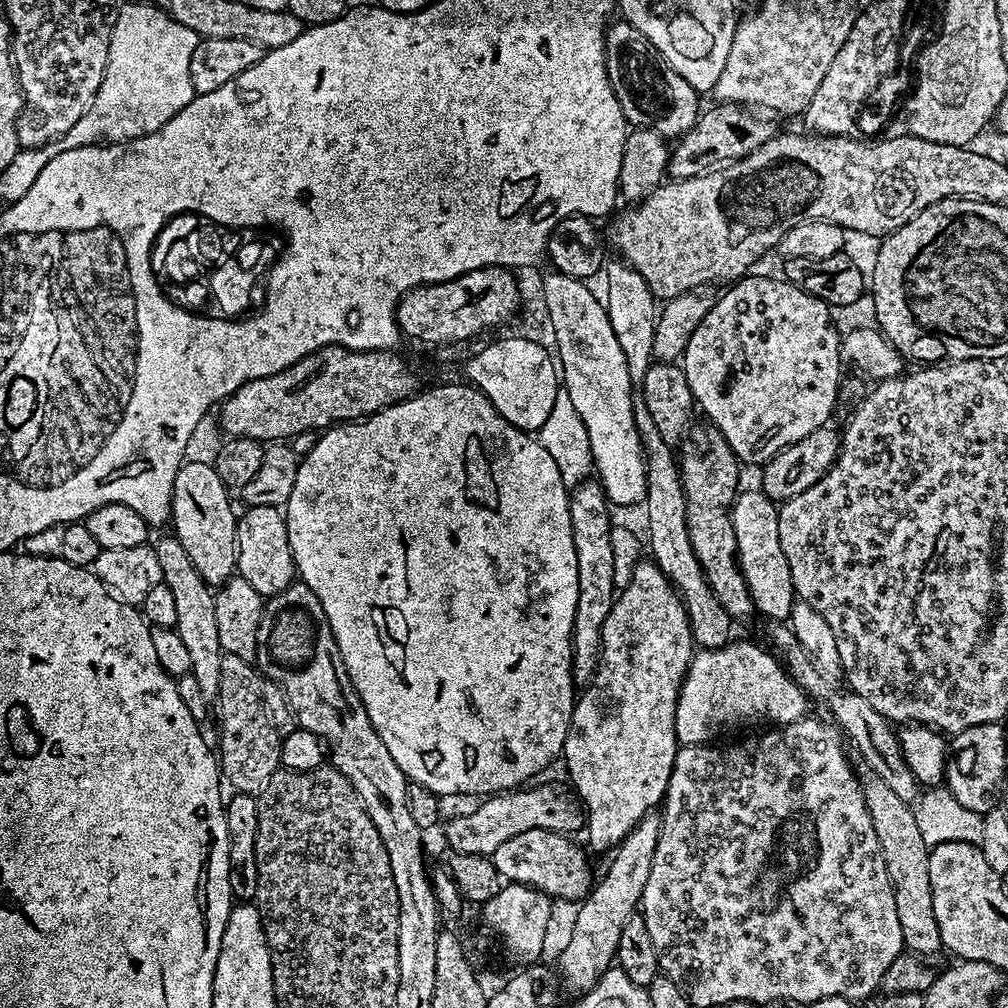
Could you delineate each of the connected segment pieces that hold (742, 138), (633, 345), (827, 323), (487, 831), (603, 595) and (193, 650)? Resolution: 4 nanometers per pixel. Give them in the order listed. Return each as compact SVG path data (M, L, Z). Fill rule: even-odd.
M718 102L710 109L707 107L691 130L675 141L668 158L667 175L674 180L703 176L717 166L749 156L776 134L773 124L758 116L761 115L738 104Z
M609 261L604 268L605 274L606 296L604 294L604 303L607 316L622 353L624 353L624 358L626 358L632 386L631 407L640 408L640 404L646 404L644 391L641 390L642 382L645 380L646 370L654 360L654 330L656 329L658 302L647 286L646 280L623 261Z
M749 274L733 283L732 288L721 300L717 299L713 303L712 309L698 322L698 330L690 334L690 342L686 346L682 357L682 367L686 374L686 382L690 382L692 398L697 409L700 408L708 415L708 420L716 424L719 439L730 446L730 450L736 455L736 459L741 465L757 464L763 466L768 461L774 459L781 450L814 434L814 430L825 427L832 416L832 411L836 408L836 395L840 392L840 360L842 361L842 336L836 333L836 328L832 325L833 309L822 302L814 294L806 294L806 290L798 290L788 280L777 278L771 280L768 276L756 276Z
M567 783L544 784L541 788L525 787L507 794L492 794L481 799L473 812L456 816L444 832L448 835L448 848L467 856L492 856L493 852L514 835L526 830L546 830L573 834L585 827L586 812L575 791Z
M596 478L583 480L571 489L568 505L574 534L574 554L578 554L578 606L574 610L572 631L572 679L577 685L584 686L596 675L600 665L602 626L606 626L606 618L618 592L614 584L614 553L611 545L614 520L608 517L610 503Z
M174 534L164 536L155 541L158 563L162 565L163 584L170 586L174 593L175 608L178 613L176 633L182 638L186 650L190 650L190 675L197 679L202 694L206 694L209 702L220 699L222 686L222 658L226 654L221 639L218 638L218 610L216 609L216 592L213 585L207 584L198 574L194 562L190 562L190 554L186 554L186 546Z

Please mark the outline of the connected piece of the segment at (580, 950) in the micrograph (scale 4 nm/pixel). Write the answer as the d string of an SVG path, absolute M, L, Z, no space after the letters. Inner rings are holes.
M649 814L630 830L630 834L616 846L612 861L608 864L608 873L591 885L591 889L579 901L580 909L572 920L572 937L564 944L560 952L558 980L575 994L588 992L604 979L605 972L613 967L618 950L618 938L622 938L622 929L626 922L637 915L640 899L646 890L646 881L650 878L650 866L654 862L654 850L658 846L660 816Z

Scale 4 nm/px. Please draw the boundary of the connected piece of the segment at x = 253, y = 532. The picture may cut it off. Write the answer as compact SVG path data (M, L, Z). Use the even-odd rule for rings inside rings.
M254 506L248 508L245 513L245 516L242 516L236 526L236 566L238 575L246 578L246 582L250 582L250 586L254 586L254 590L258 590L260 596L265 598L277 596L282 590L289 588L298 576L296 563L290 550L288 522L285 513L274 506Z

